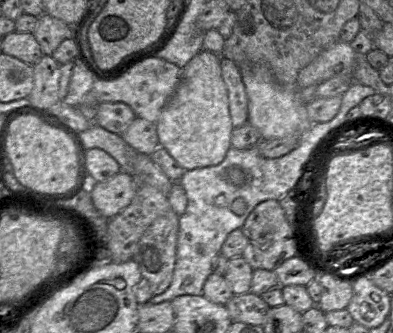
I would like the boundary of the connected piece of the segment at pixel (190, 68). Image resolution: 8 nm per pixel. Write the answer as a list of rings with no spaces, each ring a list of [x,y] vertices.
[[[202,49],[186,64],[182,69],[180,82],[164,106],[156,124],[159,147],[164,148],[185,170],[216,166],[224,160],[231,147],[231,133],[234,128],[229,112],[227,88],[221,74],[219,54]]]

